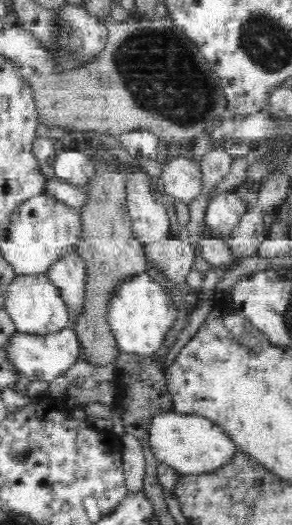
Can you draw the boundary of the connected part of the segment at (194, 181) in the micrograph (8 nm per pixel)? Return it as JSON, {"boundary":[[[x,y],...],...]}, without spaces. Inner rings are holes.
{"boundary":[[[178,156],[163,164],[163,187],[165,194],[175,200],[191,204],[202,194],[202,172],[200,165],[187,156]]]}

